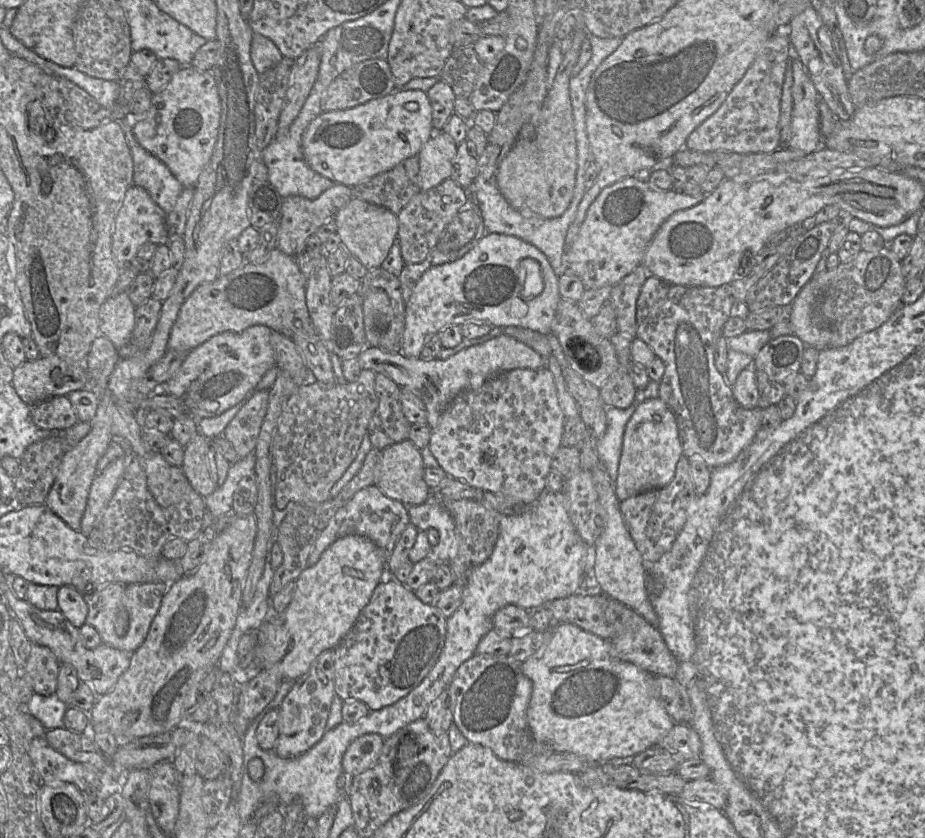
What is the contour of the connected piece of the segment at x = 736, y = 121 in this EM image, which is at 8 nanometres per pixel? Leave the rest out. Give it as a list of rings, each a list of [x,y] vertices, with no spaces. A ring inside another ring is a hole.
[[[778,28],[722,105],[689,135],[685,146],[696,152],[731,151],[739,154],[771,153],[779,149],[782,87],[792,51],[788,28]]]

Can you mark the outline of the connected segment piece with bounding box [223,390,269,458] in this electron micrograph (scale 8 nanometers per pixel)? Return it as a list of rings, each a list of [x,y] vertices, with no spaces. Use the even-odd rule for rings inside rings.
[[[253,391],[225,427],[223,436],[232,445],[239,458],[254,452],[267,413],[268,402],[269,391]]]

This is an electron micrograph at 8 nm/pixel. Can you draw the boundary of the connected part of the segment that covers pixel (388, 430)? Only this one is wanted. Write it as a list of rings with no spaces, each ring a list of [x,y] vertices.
[[[376,373],[378,407],[369,422],[368,435],[372,446],[380,451],[408,440],[411,424],[403,414],[400,391],[401,387],[395,381]]]

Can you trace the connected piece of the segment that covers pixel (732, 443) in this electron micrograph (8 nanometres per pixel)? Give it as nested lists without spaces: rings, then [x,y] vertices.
[[[648,275],[636,305],[636,337],[645,342],[665,364],[665,372],[659,383],[659,399],[675,416],[683,455],[687,458],[702,458],[711,469],[734,461],[762,427],[764,409],[744,409],[735,400],[731,386],[715,366],[716,341],[722,336],[725,323],[735,312],[737,306],[730,284],[719,287],[686,287],[670,284],[653,275]]]

